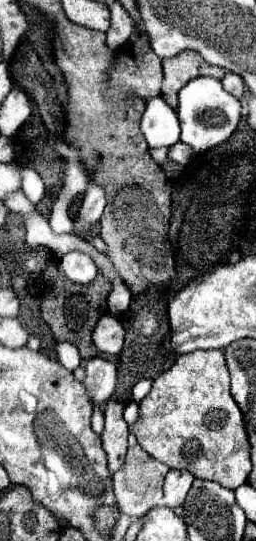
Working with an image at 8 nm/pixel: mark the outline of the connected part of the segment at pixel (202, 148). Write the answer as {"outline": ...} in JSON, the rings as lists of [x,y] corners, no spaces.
{"outline":[[[192,78],[178,92],[178,118],[182,126],[180,140],[194,148],[194,152],[206,152],[212,146],[228,140],[240,122],[240,100],[228,94],[222,88],[222,82],[216,78]]]}

